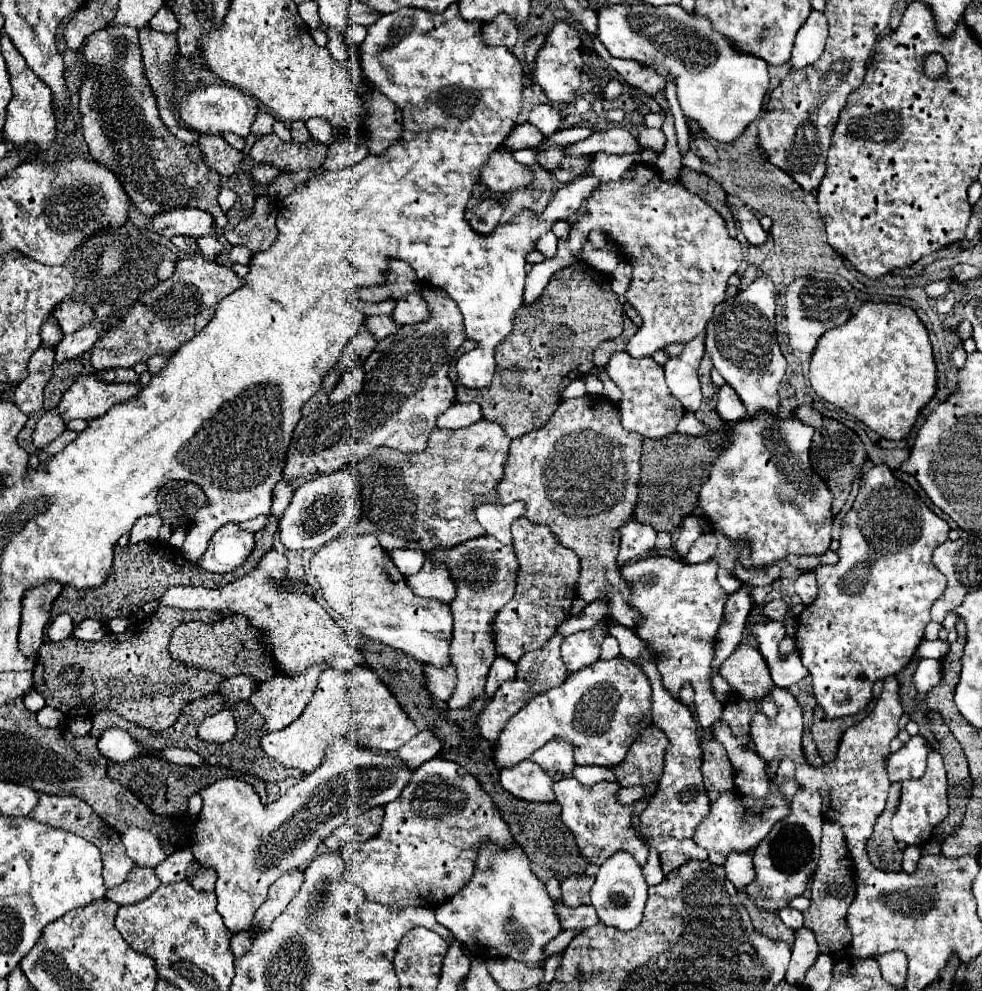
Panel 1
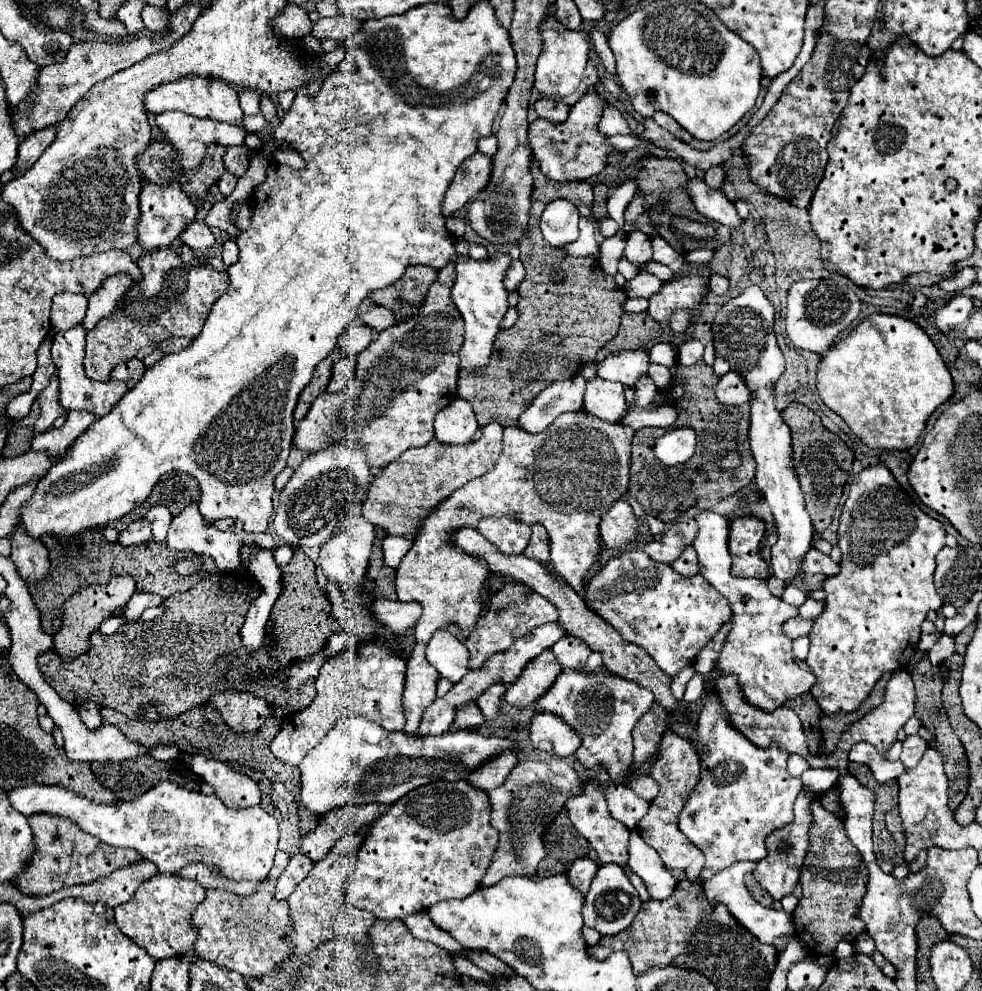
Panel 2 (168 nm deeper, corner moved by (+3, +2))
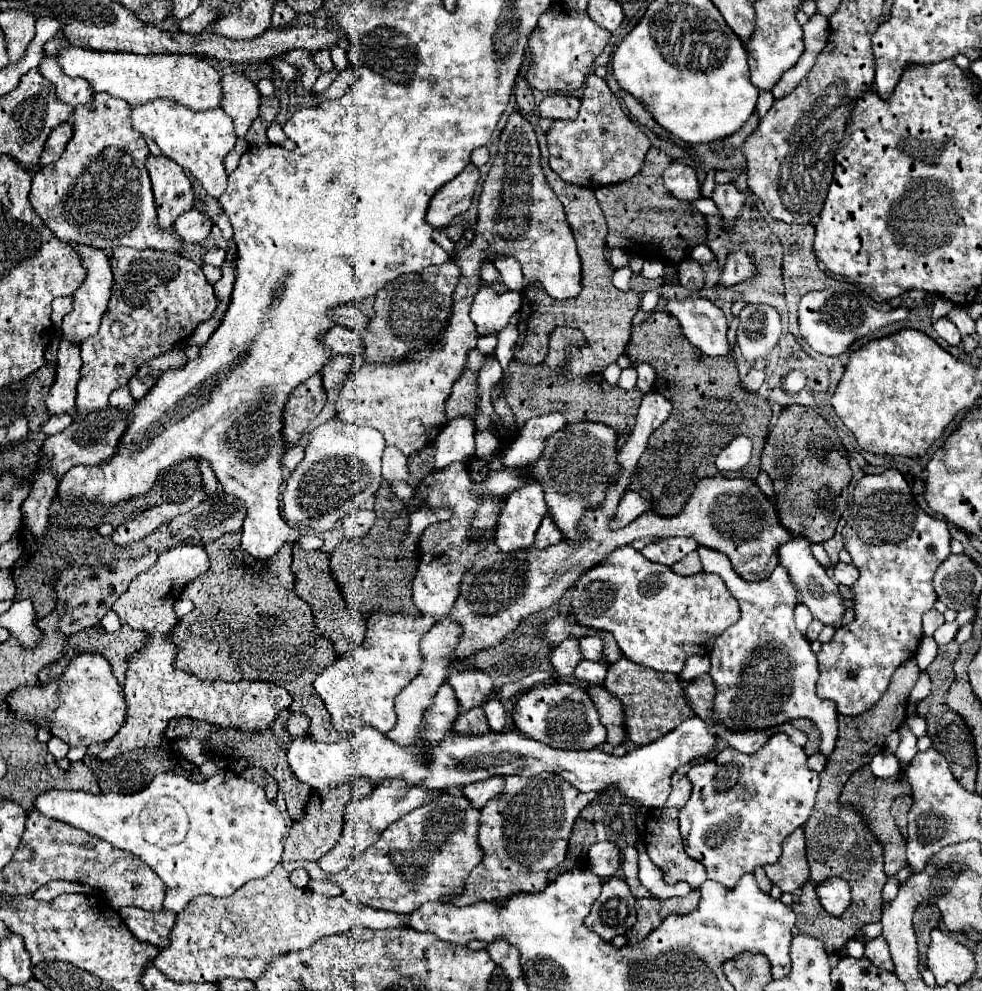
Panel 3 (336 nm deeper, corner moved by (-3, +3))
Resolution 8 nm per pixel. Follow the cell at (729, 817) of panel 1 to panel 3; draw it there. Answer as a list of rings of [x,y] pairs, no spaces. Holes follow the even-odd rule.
[[[783,732],[773,734],[765,748],[755,754],[727,748],[717,758],[691,766],[687,778],[693,784],[693,792],[679,812],[685,852],[705,866],[711,880],[721,882],[727,888],[735,886],[743,874],[753,872],[757,866],[775,864],[779,860],[783,840],[807,822],[819,790],[819,774],[807,768],[807,754],[803,748],[791,744]]]

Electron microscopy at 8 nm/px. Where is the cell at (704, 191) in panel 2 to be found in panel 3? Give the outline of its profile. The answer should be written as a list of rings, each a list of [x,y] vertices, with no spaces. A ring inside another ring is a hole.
[[[673,160],[671,166],[663,172],[663,182],[665,182],[665,188],[679,200],[693,202],[693,200],[701,198],[695,168],[687,166],[683,162]]]

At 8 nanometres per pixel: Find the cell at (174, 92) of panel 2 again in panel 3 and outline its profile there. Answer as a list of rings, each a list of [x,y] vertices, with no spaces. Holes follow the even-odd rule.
[[[57,32],[53,40],[45,42],[43,50],[57,58],[61,70],[71,78],[85,78],[93,92],[107,92],[115,98],[125,100],[131,106],[155,100],[171,98],[191,110],[219,108],[221,86],[217,70],[199,56],[189,54],[123,54],[123,52],[101,52],[93,48],[73,46],[63,32]]]

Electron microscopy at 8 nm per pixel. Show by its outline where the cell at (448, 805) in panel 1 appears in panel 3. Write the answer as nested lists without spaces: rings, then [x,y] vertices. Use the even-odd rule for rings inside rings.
[[[443,794],[393,822],[367,852],[357,856],[343,874],[333,876],[333,880],[351,902],[395,914],[411,914],[425,902],[439,902],[441,896],[457,896],[463,890],[467,874],[483,858],[477,828],[479,810],[463,796]]]

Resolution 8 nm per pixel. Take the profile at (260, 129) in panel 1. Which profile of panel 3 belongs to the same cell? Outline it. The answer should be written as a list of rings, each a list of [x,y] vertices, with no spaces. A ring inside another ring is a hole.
[[[227,74],[221,78],[223,102],[221,108],[231,116],[235,132],[239,138],[245,138],[251,122],[259,116],[259,90],[245,74]]]

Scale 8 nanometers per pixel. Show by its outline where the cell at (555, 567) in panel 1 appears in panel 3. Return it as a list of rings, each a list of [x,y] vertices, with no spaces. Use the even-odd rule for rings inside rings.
[[[545,514],[537,534],[535,534],[535,548],[547,548],[551,544],[557,544],[563,538],[563,532],[557,530],[551,514]]]

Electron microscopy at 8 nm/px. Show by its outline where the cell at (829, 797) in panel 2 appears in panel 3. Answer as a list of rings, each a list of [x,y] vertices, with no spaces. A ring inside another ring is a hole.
[[[863,766],[861,770],[857,770],[849,782],[845,784],[843,788],[843,794],[841,794],[841,802],[843,804],[851,804],[851,806],[857,806],[859,812],[865,816],[865,820],[869,822],[869,828],[875,832],[875,836],[879,838],[879,842],[883,844],[883,850],[885,850],[885,874],[887,876],[893,876],[897,874],[901,868],[907,866],[907,858],[905,858],[905,840],[889,812],[893,800],[897,796],[903,796],[903,794],[911,794],[911,786],[907,782],[907,776],[905,772],[899,772],[897,776],[893,778],[875,778],[875,774],[871,774],[871,768],[869,766]]]

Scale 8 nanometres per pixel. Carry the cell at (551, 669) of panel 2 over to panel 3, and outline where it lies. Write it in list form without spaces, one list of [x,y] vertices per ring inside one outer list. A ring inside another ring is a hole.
[[[573,636],[563,640],[551,654],[551,662],[555,670],[561,674],[561,678],[569,678],[581,660],[583,656],[579,654],[579,638]]]

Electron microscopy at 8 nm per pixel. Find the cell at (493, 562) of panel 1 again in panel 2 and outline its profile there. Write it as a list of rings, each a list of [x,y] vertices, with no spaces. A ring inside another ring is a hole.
[[[467,703],[465,707],[457,709],[457,717],[453,721],[453,729],[471,729],[477,727],[485,721],[485,717],[481,715],[481,709],[477,707],[477,703]]]

